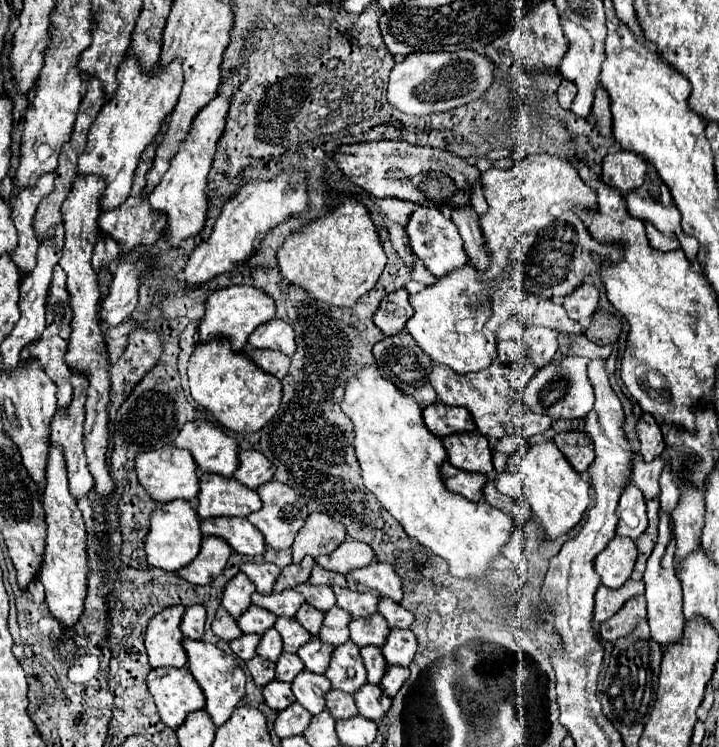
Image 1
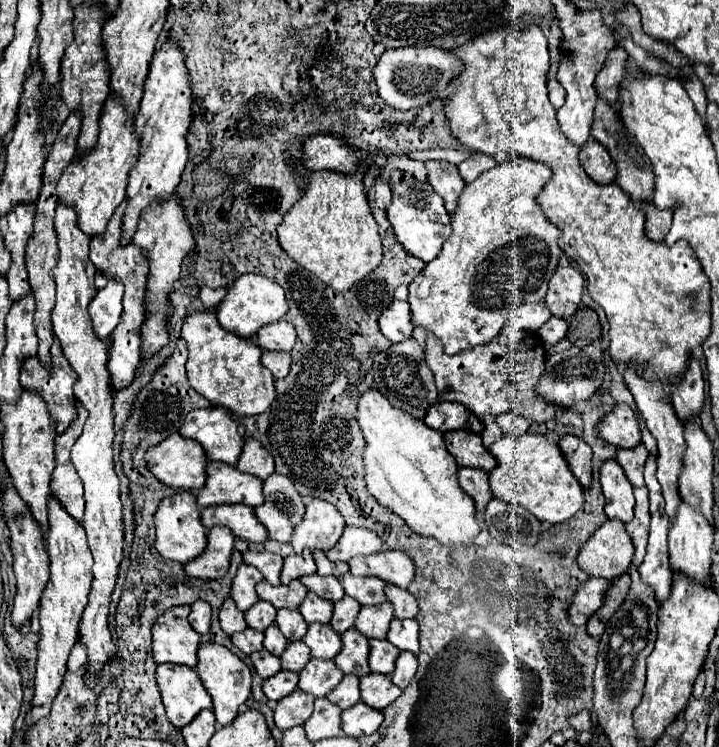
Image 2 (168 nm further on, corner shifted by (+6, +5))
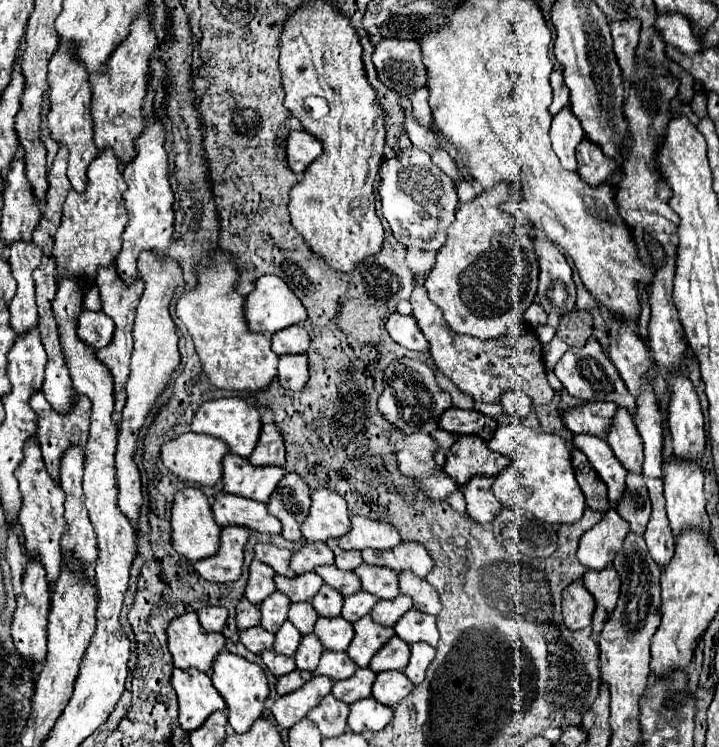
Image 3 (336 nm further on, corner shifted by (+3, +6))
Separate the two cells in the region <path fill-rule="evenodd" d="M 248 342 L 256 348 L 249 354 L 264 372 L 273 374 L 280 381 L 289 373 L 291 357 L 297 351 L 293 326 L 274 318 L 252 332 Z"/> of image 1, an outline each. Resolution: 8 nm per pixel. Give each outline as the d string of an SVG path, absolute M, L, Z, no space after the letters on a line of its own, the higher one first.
M276 317L269 323L265 322L258 326L249 336L248 342L252 344L253 348L278 350L289 357L293 357L297 351L293 326Z
M255 349L249 354L249 358L264 372L273 374L279 381L289 373L291 357L278 350Z

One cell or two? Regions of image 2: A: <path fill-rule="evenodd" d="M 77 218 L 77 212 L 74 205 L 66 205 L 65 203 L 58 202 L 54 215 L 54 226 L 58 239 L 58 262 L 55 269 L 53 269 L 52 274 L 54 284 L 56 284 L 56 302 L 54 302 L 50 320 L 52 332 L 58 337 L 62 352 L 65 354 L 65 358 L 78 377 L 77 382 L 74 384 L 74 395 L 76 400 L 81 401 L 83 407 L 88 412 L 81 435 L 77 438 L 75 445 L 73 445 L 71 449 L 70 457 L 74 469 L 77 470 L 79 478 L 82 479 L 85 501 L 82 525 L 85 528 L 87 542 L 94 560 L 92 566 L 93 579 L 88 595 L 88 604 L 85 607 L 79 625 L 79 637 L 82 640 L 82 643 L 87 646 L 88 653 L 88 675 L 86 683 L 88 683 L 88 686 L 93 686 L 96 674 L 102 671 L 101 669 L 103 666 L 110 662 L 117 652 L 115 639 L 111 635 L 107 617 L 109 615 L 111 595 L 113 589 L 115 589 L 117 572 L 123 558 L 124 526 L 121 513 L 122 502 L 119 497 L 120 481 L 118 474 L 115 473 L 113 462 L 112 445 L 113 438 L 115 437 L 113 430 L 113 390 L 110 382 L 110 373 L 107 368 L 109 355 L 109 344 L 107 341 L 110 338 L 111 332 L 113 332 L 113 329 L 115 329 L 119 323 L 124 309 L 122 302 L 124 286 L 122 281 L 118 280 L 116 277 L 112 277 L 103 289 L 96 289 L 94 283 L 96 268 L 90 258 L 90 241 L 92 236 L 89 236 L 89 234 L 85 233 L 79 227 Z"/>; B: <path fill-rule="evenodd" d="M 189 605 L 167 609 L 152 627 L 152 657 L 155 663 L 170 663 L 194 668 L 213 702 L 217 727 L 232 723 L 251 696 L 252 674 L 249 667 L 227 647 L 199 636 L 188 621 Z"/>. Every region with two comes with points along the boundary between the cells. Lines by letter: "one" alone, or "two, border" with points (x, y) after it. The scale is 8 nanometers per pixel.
A: two, border (98, 289), (89, 301), (87, 311), (93, 331), (106, 341)
B: two, border (204, 640), (197, 646), (195, 667)

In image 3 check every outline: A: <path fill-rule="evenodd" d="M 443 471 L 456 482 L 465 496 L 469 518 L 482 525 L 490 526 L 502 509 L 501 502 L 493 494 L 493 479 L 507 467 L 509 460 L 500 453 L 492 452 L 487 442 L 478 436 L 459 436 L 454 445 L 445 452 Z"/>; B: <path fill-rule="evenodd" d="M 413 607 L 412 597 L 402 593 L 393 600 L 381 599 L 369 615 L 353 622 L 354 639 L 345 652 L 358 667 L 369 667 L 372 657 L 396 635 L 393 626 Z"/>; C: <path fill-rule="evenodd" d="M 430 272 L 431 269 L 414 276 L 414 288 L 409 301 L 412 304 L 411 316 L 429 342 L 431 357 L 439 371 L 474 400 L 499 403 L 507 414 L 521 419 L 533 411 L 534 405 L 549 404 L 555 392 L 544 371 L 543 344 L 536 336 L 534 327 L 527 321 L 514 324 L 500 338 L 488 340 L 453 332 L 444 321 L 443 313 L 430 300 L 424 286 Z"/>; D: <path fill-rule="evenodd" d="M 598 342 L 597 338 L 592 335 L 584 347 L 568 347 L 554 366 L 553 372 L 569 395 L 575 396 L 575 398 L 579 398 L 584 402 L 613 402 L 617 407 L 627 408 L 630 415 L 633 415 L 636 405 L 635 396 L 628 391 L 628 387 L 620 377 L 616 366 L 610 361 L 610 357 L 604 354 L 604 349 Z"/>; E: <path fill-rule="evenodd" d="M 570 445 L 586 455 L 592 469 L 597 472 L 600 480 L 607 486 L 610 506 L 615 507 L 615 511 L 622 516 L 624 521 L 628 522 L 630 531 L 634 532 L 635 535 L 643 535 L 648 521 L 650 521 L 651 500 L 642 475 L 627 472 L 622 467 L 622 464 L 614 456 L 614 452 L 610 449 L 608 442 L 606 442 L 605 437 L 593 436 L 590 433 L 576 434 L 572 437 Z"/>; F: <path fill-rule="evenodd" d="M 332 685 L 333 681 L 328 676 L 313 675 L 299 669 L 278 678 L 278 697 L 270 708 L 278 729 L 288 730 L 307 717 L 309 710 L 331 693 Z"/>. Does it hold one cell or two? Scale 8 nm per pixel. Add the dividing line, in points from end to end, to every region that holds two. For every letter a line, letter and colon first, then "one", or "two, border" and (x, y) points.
A: two, border (493, 478), (488, 475), (475, 475), (460, 488)
B: two, border (370, 615), (378, 623), (392, 627)
C: two, border (499, 402), (500, 396), (506, 390), (509, 388), (519, 388), (531, 400), (533, 405)
D: one
E: two, border (627, 472), (624, 477), (622, 497), (614, 506)
F: two, border (312, 674), (309, 679), (295, 690), (278, 696)

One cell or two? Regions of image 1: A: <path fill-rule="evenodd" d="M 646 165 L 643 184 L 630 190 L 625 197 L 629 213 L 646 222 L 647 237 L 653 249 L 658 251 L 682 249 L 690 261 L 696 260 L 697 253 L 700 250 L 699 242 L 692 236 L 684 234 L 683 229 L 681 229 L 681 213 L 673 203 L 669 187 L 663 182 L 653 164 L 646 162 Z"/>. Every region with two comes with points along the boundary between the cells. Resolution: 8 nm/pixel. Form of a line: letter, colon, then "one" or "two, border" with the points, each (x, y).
A: two, border (646, 222), (652, 223), (663, 233), (672, 233), (678, 239), (680, 248)

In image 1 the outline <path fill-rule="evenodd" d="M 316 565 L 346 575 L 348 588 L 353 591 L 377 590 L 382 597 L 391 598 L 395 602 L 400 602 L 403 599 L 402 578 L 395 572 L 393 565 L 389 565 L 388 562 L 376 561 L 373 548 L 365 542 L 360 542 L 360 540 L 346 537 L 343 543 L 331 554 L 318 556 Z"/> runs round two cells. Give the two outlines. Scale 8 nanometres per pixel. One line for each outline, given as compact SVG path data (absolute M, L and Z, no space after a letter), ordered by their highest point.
M346 537L331 554L318 556L316 565L326 570L347 575L351 570L363 568L375 560L375 552L369 544Z
M373 562L351 570L346 575L348 588L357 592L377 590L382 597L391 598L395 602L403 599L402 578L388 562Z

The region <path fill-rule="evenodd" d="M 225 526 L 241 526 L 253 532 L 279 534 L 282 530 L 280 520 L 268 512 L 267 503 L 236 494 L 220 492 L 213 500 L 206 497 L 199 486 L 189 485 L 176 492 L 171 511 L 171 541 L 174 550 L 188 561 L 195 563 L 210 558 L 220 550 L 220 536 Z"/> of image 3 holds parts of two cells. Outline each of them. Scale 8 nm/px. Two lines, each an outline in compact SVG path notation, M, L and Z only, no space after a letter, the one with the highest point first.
M189 485L176 492L171 511L171 541L174 550L188 561L195 563L210 558L220 550L222 527L214 521L212 500L206 497L199 486Z
M220 492L211 503L214 521L218 526L241 526L253 532L279 534L282 530L280 520L268 512L267 503L236 494Z

